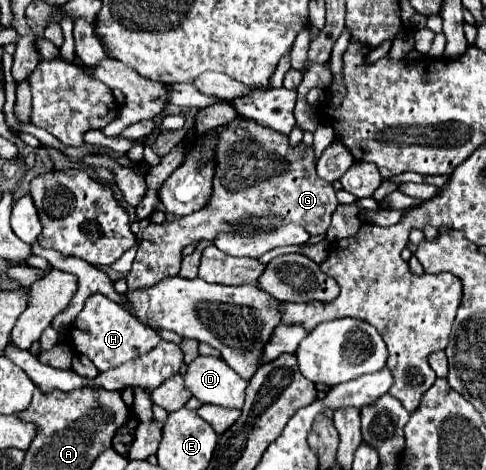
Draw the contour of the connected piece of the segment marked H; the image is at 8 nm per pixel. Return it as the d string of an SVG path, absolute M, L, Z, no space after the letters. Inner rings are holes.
M93 293L87 297L83 311L77 315L73 325L69 327L69 345L75 353L85 355L91 359L91 363L99 371L115 369L139 355L149 353L157 343L159 335L155 329L141 325L139 319L135 319L129 311L119 307L117 303L109 301L101 293Z

